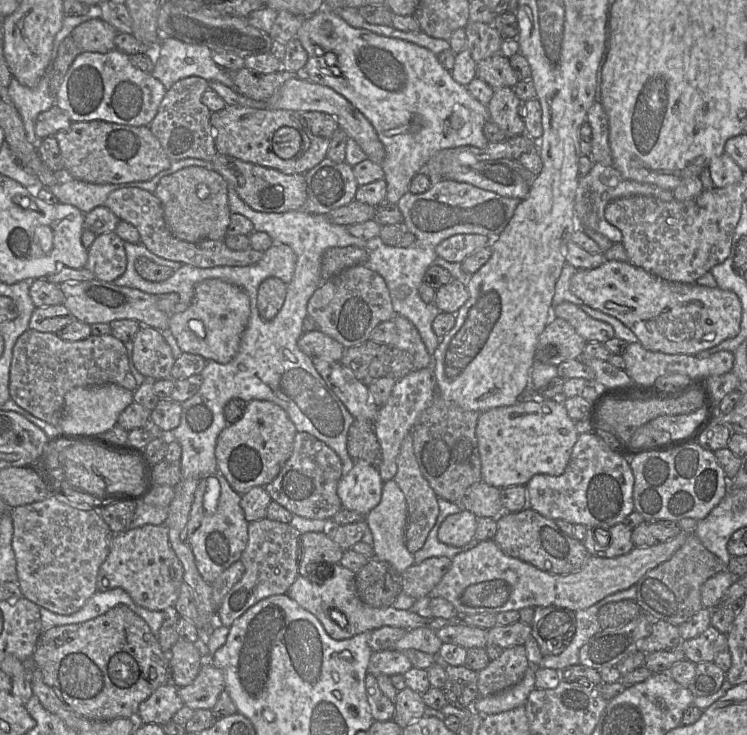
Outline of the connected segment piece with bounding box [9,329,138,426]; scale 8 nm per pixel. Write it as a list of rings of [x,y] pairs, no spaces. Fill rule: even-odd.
[[[28,329],[16,341],[10,366],[10,398],[37,418],[58,426],[64,397],[75,387],[113,383],[134,391],[138,385],[128,363],[122,341],[111,334],[79,341],[65,341],[55,333]]]

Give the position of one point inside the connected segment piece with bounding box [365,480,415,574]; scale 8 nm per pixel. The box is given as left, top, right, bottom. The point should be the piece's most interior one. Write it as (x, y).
(387, 521)

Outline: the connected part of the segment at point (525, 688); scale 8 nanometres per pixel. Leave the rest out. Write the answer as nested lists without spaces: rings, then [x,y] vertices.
[[[531,665],[524,677],[514,686],[495,695],[478,698],[472,705],[472,710],[481,715],[491,715],[512,710],[525,705],[527,698],[535,686],[535,672],[540,666]]]

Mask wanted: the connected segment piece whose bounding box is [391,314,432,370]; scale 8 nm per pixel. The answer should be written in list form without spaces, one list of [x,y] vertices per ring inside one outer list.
[[[395,315],[391,319],[397,329],[397,342],[394,350],[409,352],[414,358],[414,370],[432,367],[432,356],[429,354],[417,328],[406,318]]]

